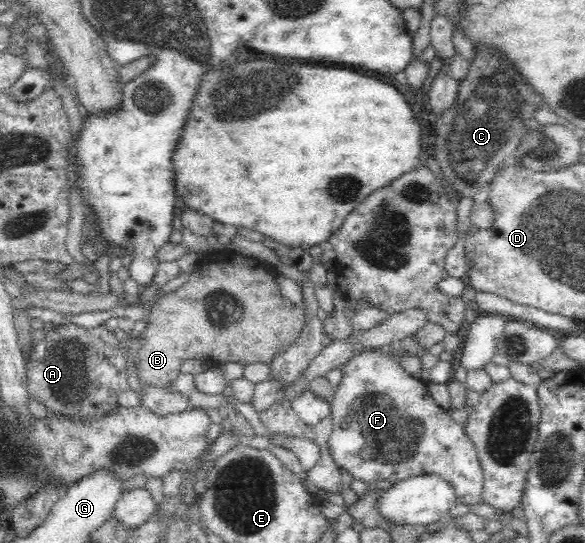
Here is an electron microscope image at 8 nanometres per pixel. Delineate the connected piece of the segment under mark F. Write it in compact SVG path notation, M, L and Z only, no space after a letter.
M361 348L359 351L339 368L342 378L334 387L330 407L333 426L329 437L330 454L334 462L353 478L365 483L376 483L378 480L396 483L411 476L437 475L455 488L458 503L479 504L484 487L482 466L474 444L453 419L451 412L441 408L429 394L426 383L405 372L385 349Z

